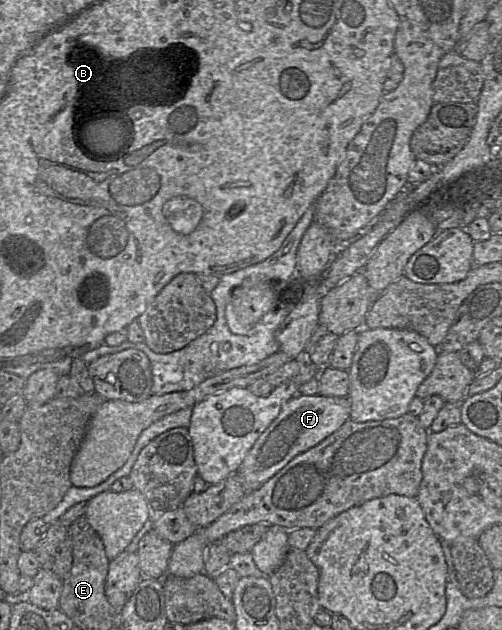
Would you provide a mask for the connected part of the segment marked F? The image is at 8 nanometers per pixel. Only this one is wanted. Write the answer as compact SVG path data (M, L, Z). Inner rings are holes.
M292 397L279 415L256 440L237 472L247 492L260 488L284 468L294 457L316 446L350 419L351 402L347 397Z

